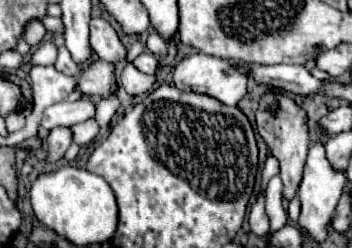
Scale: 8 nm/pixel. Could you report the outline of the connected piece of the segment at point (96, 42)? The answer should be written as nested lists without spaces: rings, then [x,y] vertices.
[[[92,19],[92,47],[96,49],[96,55],[104,61],[126,61],[126,47],[122,45],[114,27],[104,19]]]

